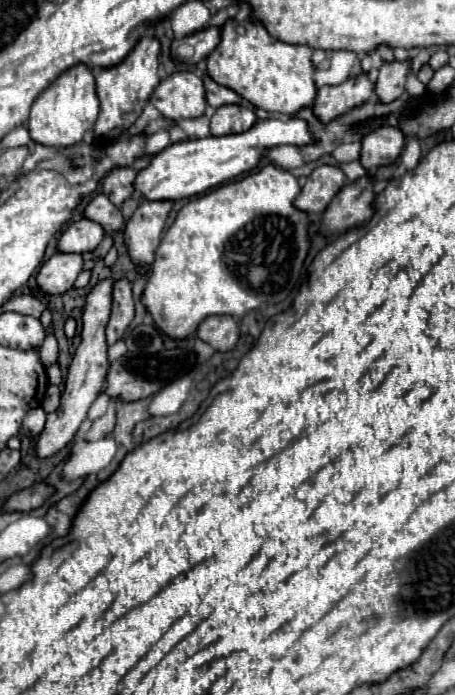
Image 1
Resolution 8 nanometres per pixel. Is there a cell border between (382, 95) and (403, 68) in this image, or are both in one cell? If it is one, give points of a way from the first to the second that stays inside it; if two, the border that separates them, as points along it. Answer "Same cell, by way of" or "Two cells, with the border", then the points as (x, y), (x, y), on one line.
Same cell, by way of (389, 82)

